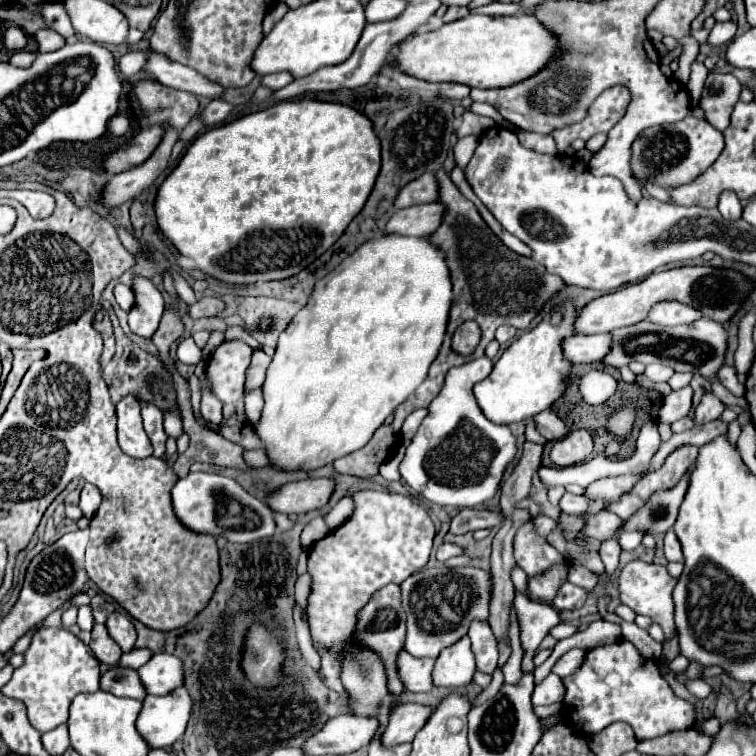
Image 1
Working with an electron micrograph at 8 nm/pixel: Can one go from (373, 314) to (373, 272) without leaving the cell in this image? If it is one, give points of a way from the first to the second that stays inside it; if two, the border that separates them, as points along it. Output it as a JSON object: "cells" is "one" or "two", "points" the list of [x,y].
{"cells":"one","points":[[369,293]]}

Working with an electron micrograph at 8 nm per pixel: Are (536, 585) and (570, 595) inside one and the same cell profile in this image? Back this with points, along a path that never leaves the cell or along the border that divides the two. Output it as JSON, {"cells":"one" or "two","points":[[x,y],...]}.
{"cells":"two","points":[[552,601],[560,584],[567,579]]}

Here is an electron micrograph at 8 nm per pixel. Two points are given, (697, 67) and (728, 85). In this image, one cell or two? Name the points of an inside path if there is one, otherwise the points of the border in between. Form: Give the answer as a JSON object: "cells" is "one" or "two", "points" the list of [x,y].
{"cells":"two","points":[[699,105],[700,98],[702,97],[702,94],[704,92],[704,84],[706,84],[706,78],[708,78],[708,74],[710,74],[710,72]]}

